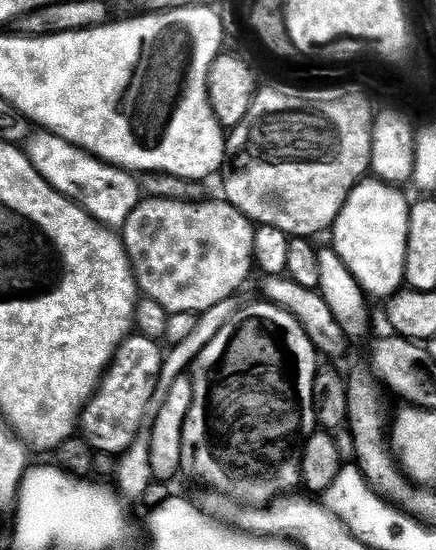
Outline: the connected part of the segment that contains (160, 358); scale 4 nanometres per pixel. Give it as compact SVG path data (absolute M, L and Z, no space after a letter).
M130 335L117 349L113 362L109 364L101 378L101 384L97 386L97 392L81 412L79 422L86 443L98 454L126 453L142 436L166 356L161 347L158 342L146 337Z

